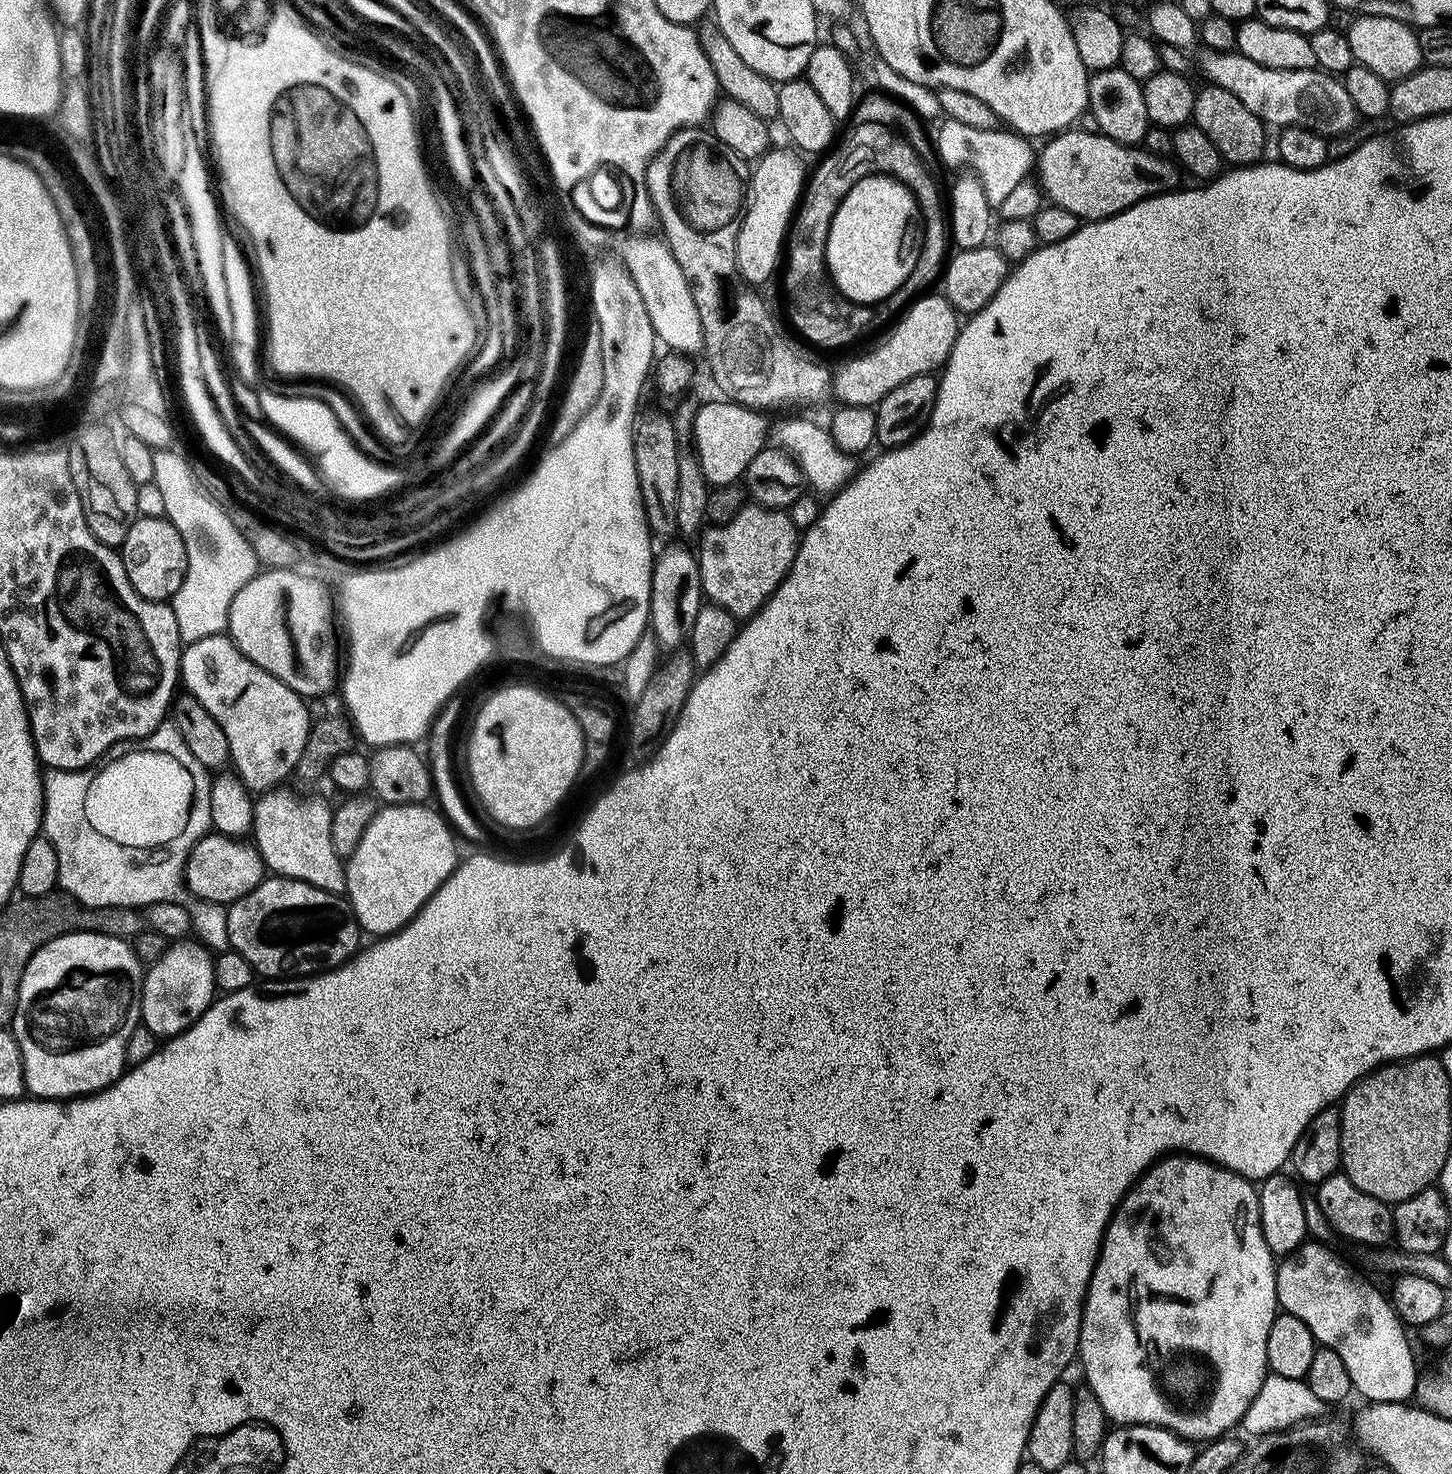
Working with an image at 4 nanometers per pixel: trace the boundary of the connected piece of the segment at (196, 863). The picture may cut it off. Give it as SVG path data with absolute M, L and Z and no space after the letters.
M205 834L192 848L184 864L184 883L197 900L230 905L241 900L266 878L266 867L256 845L244 838Z

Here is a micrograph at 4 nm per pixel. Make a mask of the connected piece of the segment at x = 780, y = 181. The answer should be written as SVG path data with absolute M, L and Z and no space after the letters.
M773 147L755 161L750 172L750 199L744 209L744 221L740 223L736 243L736 271L739 279L744 279L741 281L752 286L766 283L772 271L775 268L777 271L792 217L804 191L806 168L804 172L800 165L801 157L795 151L792 152Z

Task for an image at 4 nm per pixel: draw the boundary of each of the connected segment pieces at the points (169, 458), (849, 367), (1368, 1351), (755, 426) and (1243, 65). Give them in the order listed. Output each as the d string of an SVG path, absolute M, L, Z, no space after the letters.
M173 450L154 451L154 478L166 505L164 516L184 535L188 551L188 569L178 594L171 598L181 641L191 642L221 635L228 627L230 602L258 571L258 561L250 542L230 522L228 509L212 497L192 473L191 463Z
M932 294L921 295L907 309L909 312L893 326L892 333L873 352L856 356L846 361L840 369L835 369L834 396L837 396L840 404L871 408L886 398L894 386L902 386L902 382L910 378L926 376L943 369L962 327L962 320L943 294L928 295Z
M1305 1242L1300 1245L1294 1252L1288 1253L1277 1263L1276 1266L1276 1299L1279 1307L1283 1309L1285 1313L1294 1318L1298 1318L1302 1322L1306 1322L1308 1329L1312 1331L1312 1337L1315 1338L1317 1345L1334 1350L1338 1354L1338 1358L1342 1358L1342 1363L1346 1365L1346 1371L1350 1374L1350 1382L1353 1389L1357 1393L1361 1392L1365 1396L1365 1401L1374 1404L1398 1404L1401 1402L1408 1402L1416 1395L1416 1386L1418 1383L1418 1375L1416 1376L1416 1356L1412 1353L1412 1344L1408 1341L1406 1331L1406 1325L1403 1320L1400 1319L1396 1309L1392 1307L1392 1301L1387 1295L1384 1296L1371 1284L1368 1280L1360 1280L1360 1276L1343 1260L1340 1256L1335 1256L1330 1249L1324 1244L1311 1244L1311 1242Z
M724 398L712 400L709 404L700 404L696 409L696 417L692 420L692 443L696 457L700 460L702 474L707 478L709 485L719 486L735 484L743 477L744 471L750 462L765 447L764 435L769 435L770 424L763 420L759 411L745 407L743 404L731 403Z
M1209 50L1201 51L1200 68L1204 71L1205 81L1211 82L1217 88L1225 88L1230 90L1230 94L1234 94L1234 98L1238 98L1242 102L1242 106L1246 106L1246 110L1250 110L1250 114L1254 114L1258 119L1263 120L1265 125L1276 127L1276 130L1283 130L1285 128L1308 128L1312 132L1318 132L1325 138L1343 137L1345 134L1351 133L1352 127L1358 121L1358 113L1354 102L1350 102L1350 94L1346 94L1346 86L1335 75L1329 74L1323 70L1316 68L1307 68L1306 70L1278 70L1277 68L1267 68L1266 66L1258 66L1258 62L1250 62L1250 58L1243 56L1241 52L1235 50L1229 52L1213 52Z

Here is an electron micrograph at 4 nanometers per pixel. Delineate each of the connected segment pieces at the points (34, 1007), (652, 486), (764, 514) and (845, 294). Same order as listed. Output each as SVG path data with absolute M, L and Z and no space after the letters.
M71 932L62 934L50 942L46 942L33 954L30 962L20 973L20 985L16 987L16 1003L12 1009L10 1031L18 1042L18 1050L22 1054L24 1067L24 1087L33 1097L41 1100L71 1100L78 1096L93 1096L103 1088L108 1088L120 1076L124 1075L128 1059L126 1058L126 1042L130 1042L130 1034L140 1025L140 999L144 989L146 968L141 964L133 945L122 938L114 938L101 932Z
M652 412L649 416L641 415L632 434L634 446L634 466L638 470L638 486L642 494L642 506L646 514L648 531L653 537L673 535L676 532L676 519L678 518L678 458L680 447L678 446L678 434L671 415L663 416L660 412Z
M748 502L725 524L708 526L699 537L700 591L743 622L761 608L784 580L796 557L801 533L787 511Z
M867 176L859 180L854 187L845 194L842 198L842 202L838 206L838 210L834 214L834 218L830 222L830 230L828 231L828 237L824 243L824 263L826 265L826 272L830 277L831 283L837 293L843 299L851 301L853 305L865 305L865 306L876 306L879 300L895 297L897 290L902 286L902 282L906 282L906 278L910 274L910 270L914 270L914 262L918 258L920 249L918 247L918 233L921 231L922 221L920 219L920 209L916 207L916 200L912 196L912 192L904 183L900 180L895 180L892 176Z

